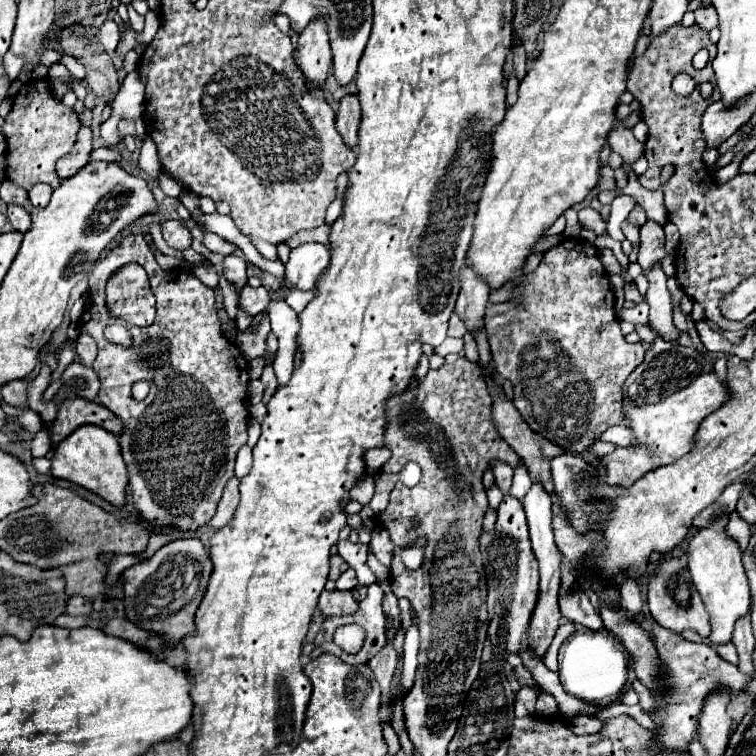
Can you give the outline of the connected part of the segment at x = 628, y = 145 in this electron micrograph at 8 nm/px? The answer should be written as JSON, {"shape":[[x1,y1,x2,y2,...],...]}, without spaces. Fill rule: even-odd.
{"shape":[[619,105,617,109,617,119,619,123,611,129,609,133,609,145,611,145,611,151,617,151,621,157,623,157,623,171,629,173,631,171,631,165,637,157,643,155,643,143,639,143,635,137,633,137,633,131,625,125,625,119,629,117,629,113,633,111,631,105]]}

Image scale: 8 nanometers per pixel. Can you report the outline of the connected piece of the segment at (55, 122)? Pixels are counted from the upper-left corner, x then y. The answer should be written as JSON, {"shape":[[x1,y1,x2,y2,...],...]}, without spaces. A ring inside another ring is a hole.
{"shape":[[33,79,21,85,17,97,13,99,13,109,9,111,1,127,1,133,7,139,7,153,5,153,7,179,25,189,31,189,35,183,49,183,51,187,57,187,61,181,57,179,55,163,61,155,73,149,79,127,81,121,77,113,65,107,55,97,51,99,51,89,47,79,43,81]]}

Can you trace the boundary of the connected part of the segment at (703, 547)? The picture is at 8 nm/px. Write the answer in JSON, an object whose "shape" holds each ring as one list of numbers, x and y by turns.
{"shape":[[717,507,711,525,699,529,689,541,689,549,687,549,687,565,689,565,693,583,699,595,703,597,705,609,709,611,713,621,713,631,709,635,711,643,729,643,735,629,735,621,741,615,745,615,751,605,749,583,747,583,747,575,741,561,743,553,737,541,727,535,727,519,729,519,727,507]]}

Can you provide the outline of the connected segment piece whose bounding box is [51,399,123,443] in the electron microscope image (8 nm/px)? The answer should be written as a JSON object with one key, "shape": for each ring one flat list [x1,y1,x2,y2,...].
{"shape":[[67,399,59,407,57,423,53,423,53,443,61,443,65,437,69,437,75,429,81,425,97,425,107,429,113,435,123,433,123,423,117,415,113,415,109,409,101,407,99,403,89,403,85,399]]}

